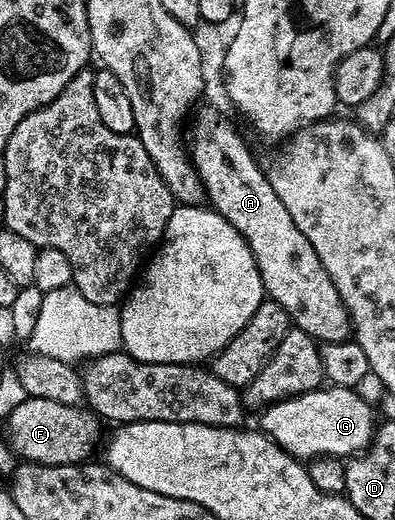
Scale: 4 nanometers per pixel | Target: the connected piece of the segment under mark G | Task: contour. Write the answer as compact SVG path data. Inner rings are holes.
M321 386L312 392L291 396L271 404L269 408L259 413L260 424L264 435L271 436L275 444L282 450L289 452L301 462L307 462L314 456L339 456L351 458L364 451L372 443L376 434L378 419L376 412L359 396L356 388L338 388L335 386Z

